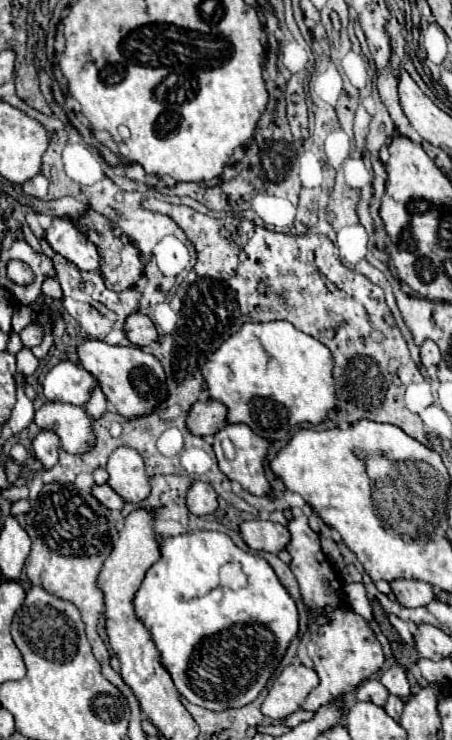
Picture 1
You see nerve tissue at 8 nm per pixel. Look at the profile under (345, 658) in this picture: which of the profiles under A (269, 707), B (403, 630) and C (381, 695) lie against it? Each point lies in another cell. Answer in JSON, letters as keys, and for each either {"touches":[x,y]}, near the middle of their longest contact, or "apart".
{"A":{"touches":[315,687]},"B":"apart","C":{"touches":[365,680]}}

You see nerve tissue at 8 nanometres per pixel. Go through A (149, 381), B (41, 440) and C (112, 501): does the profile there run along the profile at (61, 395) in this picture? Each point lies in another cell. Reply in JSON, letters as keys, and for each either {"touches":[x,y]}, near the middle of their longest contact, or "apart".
{"A":{"touches":[90,373]},"B":"apart","C":"apart"}

